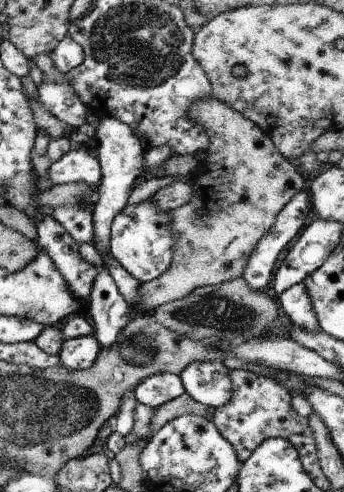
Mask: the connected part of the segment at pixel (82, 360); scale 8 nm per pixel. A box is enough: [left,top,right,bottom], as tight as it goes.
[58,335,100,370]

